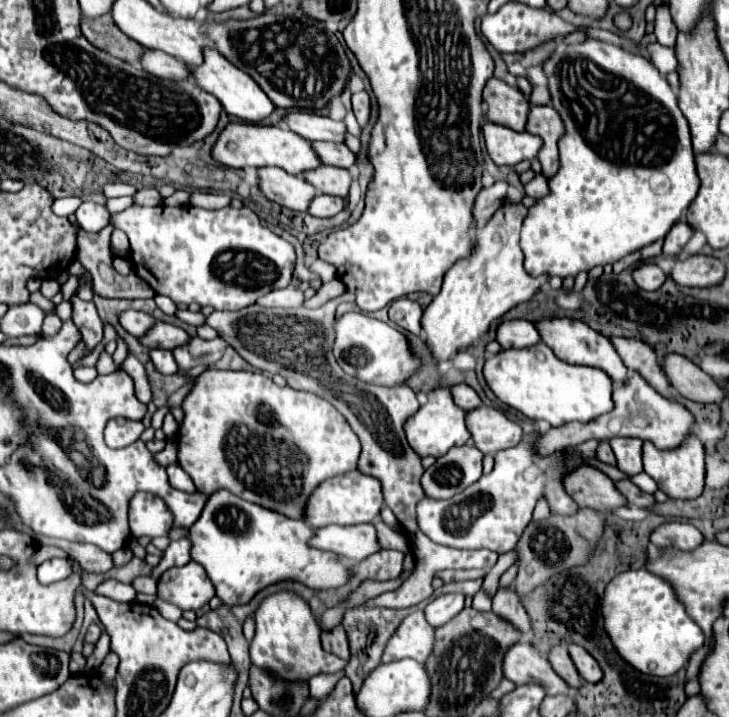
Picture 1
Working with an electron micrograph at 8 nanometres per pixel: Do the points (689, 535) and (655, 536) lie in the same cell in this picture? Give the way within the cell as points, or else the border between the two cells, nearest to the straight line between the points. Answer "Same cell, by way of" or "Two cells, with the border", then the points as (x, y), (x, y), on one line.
Same cell, by way of (673, 529)

